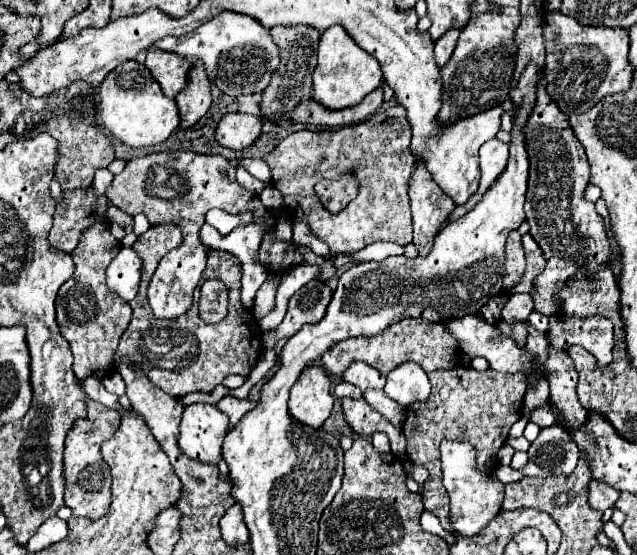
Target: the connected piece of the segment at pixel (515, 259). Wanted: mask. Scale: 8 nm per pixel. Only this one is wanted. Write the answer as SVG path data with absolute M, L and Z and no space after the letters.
M513 230L505 244L505 274L503 274L503 292L505 296L513 294L513 286L521 282L521 274L525 274L525 252L521 246L519 230Z

